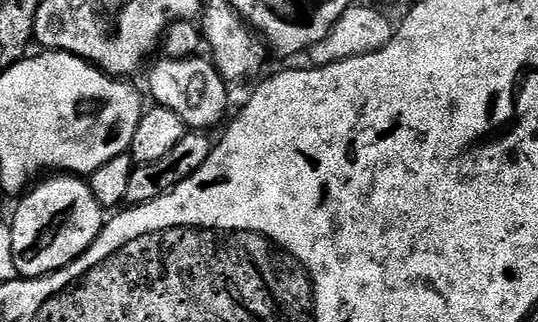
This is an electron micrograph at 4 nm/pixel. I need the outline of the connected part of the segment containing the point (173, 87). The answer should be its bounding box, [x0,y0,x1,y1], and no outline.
[148,56,230,132]

